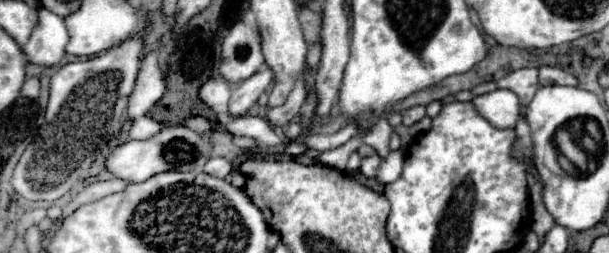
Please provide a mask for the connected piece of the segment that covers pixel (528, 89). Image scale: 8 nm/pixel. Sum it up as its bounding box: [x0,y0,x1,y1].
[498,67,540,105]

